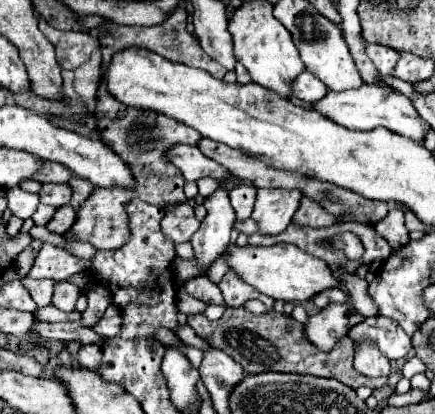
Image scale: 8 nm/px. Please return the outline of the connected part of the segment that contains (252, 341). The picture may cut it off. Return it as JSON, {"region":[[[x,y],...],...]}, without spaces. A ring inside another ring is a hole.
{"region":[[[226,307],[224,315],[218,321],[208,321],[202,315],[190,315],[188,323],[198,337],[206,339],[212,347],[228,353],[236,363],[244,367],[246,373],[256,375],[264,371],[276,371],[276,373],[332,377],[342,383],[350,383],[350,387],[356,387],[356,369],[352,367],[352,357],[344,357],[354,353],[354,345],[350,337],[342,337],[330,353],[320,353],[316,347],[304,341],[302,323],[298,323],[290,315],[280,315],[274,311],[254,315],[244,307],[238,307],[238,309]]]}

